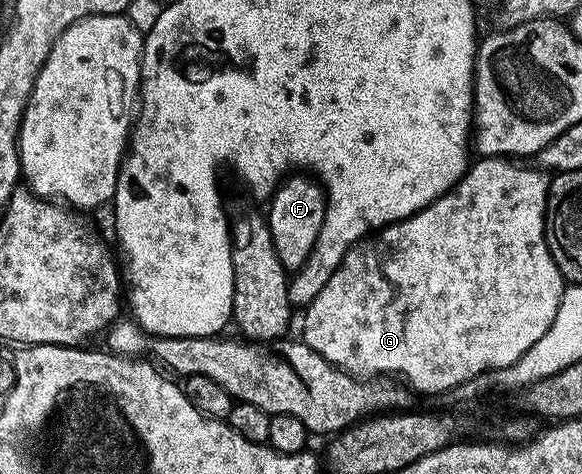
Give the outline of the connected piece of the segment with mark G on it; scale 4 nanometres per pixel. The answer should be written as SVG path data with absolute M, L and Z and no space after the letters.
M480 157L469 166L468 170L464 172L460 182L447 191L440 199L435 199L430 206L422 209L418 213L414 213L410 217L406 217L402 221L392 223L389 227L381 227L379 231L369 234L367 238L359 243L353 243L344 255L344 260L339 263L337 267L329 274L326 285L318 293L318 297L314 297L314 301L308 304L304 315L304 335L302 334L302 342L305 343L310 349L314 349L314 353L318 353L322 357L326 357L326 361L330 361L335 367L340 367L344 371L348 371L351 375L357 376L361 379L370 379L373 377L396 377L400 375L403 382L407 384L413 392L425 391L428 395L439 396L446 391L453 391L458 385L462 385L466 381L470 381L474 377L478 377L487 371L497 371L503 367L514 365L514 361L518 361L518 357L522 357L522 353L526 353L526 349L530 349L530 345L534 345L534 341L542 341L542 333L546 333L546 329L552 327L554 317L558 313L558 305L564 296L564 289L566 280L562 272L558 269L558 265L554 261L554 257L548 248L548 242L544 236L544 214L546 213L546 205L548 204L548 185L550 182L549 176L545 174L539 166L533 167L519 167L519 162L513 161L508 157Z

